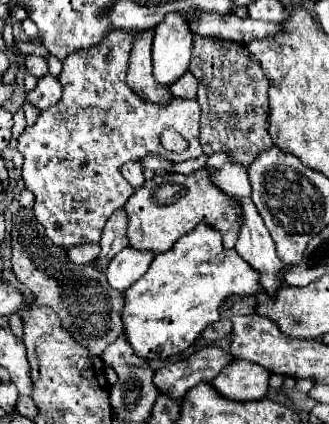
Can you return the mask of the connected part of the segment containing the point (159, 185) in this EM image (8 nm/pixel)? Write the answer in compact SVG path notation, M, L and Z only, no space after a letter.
M208 169L194 171L192 175L164 173L146 181L124 205L128 217L128 245L138 251L152 251L154 255L168 251L176 239L190 233L196 225L204 223L222 235L224 249L234 249L238 227L240 227L240 207L228 199L218 187L208 179Z

